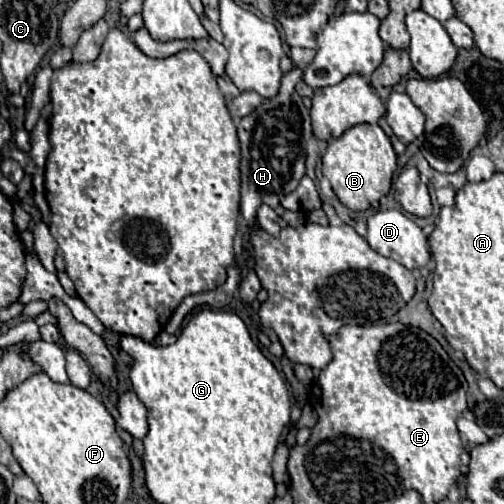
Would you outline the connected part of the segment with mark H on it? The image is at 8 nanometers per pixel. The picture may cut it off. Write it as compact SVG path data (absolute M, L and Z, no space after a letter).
M294 67L282 77L282 87L276 97L264 99L250 115L242 117L238 123L238 139L242 147L242 199L240 209L246 223L254 223L258 205L266 203L276 207L280 199L292 193L298 187L298 181L304 177L304 145L312 133L310 113L302 103L302 97L296 93L296 83L302 77L302 69Z

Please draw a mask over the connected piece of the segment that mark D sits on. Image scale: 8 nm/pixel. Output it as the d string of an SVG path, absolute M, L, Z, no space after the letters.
M396 209L378 211L372 217L368 217L366 241L370 243L370 247L374 251L378 251L384 257L390 257L390 259L398 261L406 269L416 269L416 267L422 269L430 261L430 247L428 247L426 235L422 233L422 229L410 217L406 217L404 213L400 213Z

